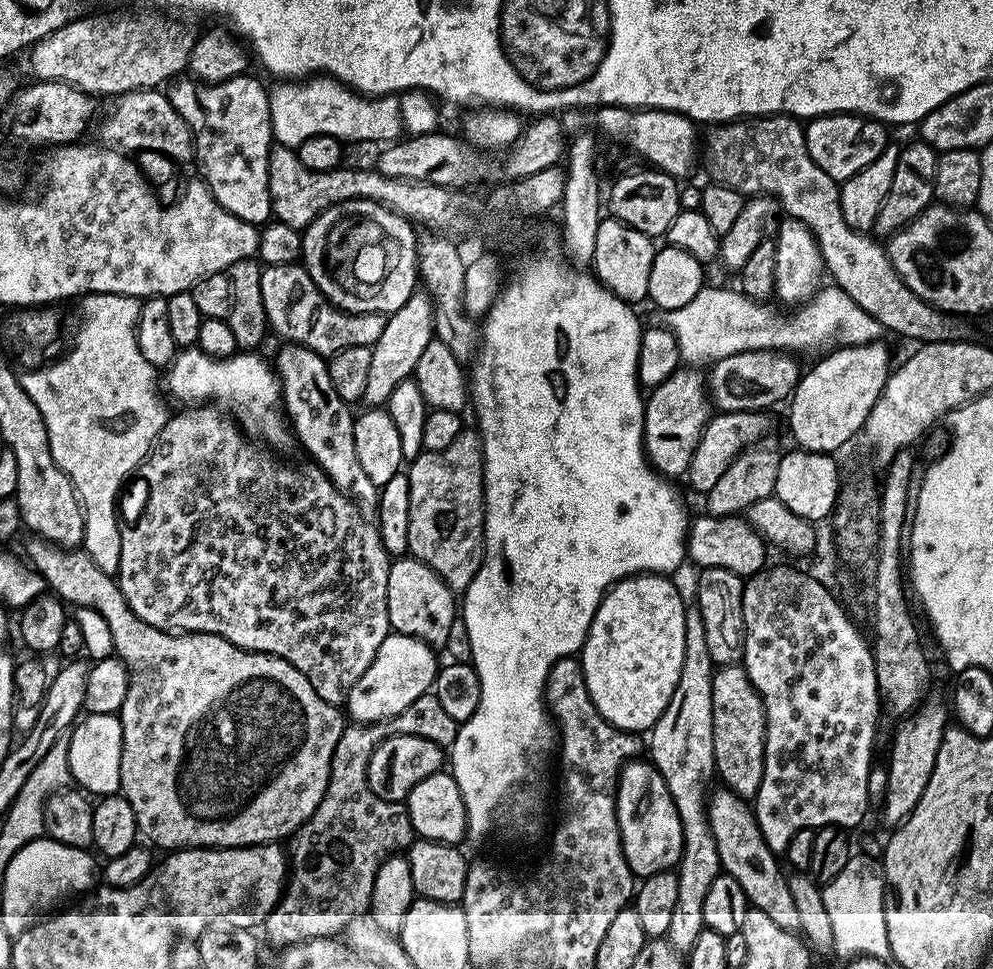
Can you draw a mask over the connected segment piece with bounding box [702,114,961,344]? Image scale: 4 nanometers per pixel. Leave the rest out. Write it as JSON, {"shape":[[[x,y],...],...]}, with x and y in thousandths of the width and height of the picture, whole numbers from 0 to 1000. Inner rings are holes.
{"shape":[[[789,118],[726,126],[714,131],[713,141],[710,144],[708,141],[707,173],[709,169],[714,187],[744,198],[746,203],[766,200],[780,203],[797,226],[808,228],[822,245],[836,289],[838,285],[837,292],[856,303],[856,308],[895,344],[903,343],[926,355],[966,348],[968,331],[960,323],[926,310],[902,282],[894,268],[891,253],[877,243],[857,235],[848,225],[846,190],[814,161],[810,134],[811,129],[805,123]]]}

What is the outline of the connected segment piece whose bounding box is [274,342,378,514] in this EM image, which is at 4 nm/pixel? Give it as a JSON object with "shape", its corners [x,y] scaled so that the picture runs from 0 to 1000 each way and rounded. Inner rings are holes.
{"shape":[[[293,353],[285,356],[286,360],[276,370],[276,383],[282,393],[284,421],[288,426],[289,437],[298,445],[302,458],[311,466],[313,478],[323,483],[337,504],[345,508],[364,528],[378,529],[381,501],[369,493],[369,485],[365,485],[365,477],[361,477],[361,464],[356,464],[356,425],[344,411],[340,411],[340,402],[336,402],[336,394],[332,394],[330,372],[321,367],[303,355]]]}

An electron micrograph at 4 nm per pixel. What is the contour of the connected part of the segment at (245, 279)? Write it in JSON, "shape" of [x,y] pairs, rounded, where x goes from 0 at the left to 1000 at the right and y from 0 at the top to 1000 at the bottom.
{"shape":[[[257,267],[236,270],[236,275],[228,275],[220,283],[211,283],[206,289],[200,289],[192,298],[195,312],[205,328],[220,328],[220,332],[228,332],[236,344],[238,358],[242,361],[258,361],[266,351],[266,343],[271,342],[270,329],[264,316],[264,295],[262,283],[264,277]]]}

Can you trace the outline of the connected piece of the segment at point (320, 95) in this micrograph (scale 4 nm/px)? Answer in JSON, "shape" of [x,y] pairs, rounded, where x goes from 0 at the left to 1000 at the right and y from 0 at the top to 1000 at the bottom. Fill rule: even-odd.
{"shape":[[[325,76],[317,80],[307,82],[305,85],[282,85],[279,91],[273,92],[270,104],[272,105],[272,124],[275,143],[283,151],[298,154],[309,142],[332,140],[345,148],[356,146],[381,146],[391,149],[404,141],[405,128],[408,137],[417,140],[427,140],[429,137],[442,133],[441,116],[433,107],[405,107],[398,98],[394,99],[365,99],[354,94],[349,87],[342,86]]]}

